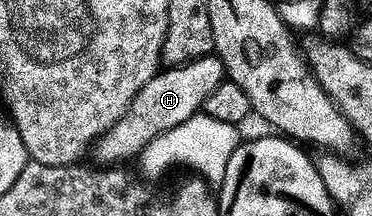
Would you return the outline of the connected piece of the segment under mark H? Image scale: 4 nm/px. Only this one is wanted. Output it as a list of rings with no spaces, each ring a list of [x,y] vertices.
[[[216,54],[178,68],[166,67],[158,72],[155,78],[151,78],[151,82],[143,86],[143,90],[139,90],[129,108],[135,118],[149,118],[149,124],[161,124],[162,136],[175,130],[175,126],[183,126],[183,122],[187,122],[204,109],[208,99],[226,82],[225,71],[225,61]]]

